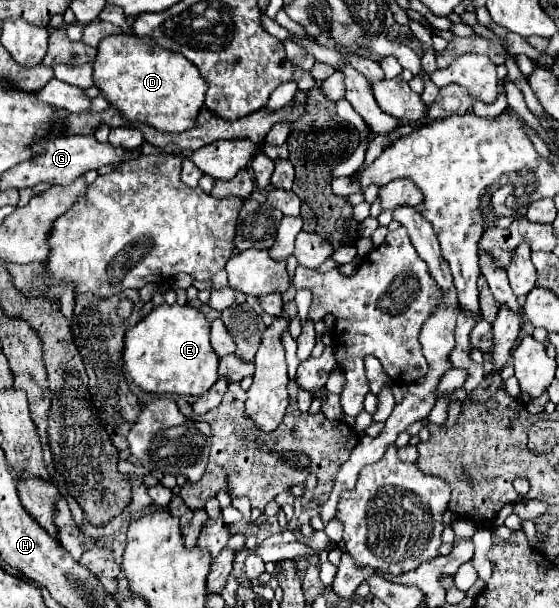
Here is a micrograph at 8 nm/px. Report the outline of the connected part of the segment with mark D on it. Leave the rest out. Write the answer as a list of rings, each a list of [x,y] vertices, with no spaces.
[[[124,32],[106,36],[98,44],[98,56],[94,60],[94,82],[102,90],[106,100],[118,110],[122,110],[126,118],[130,118],[132,122],[150,124],[162,132],[182,132],[194,128],[206,94],[206,82],[202,82],[198,68],[190,60],[186,60],[182,54],[164,50],[152,38],[138,38]]]

